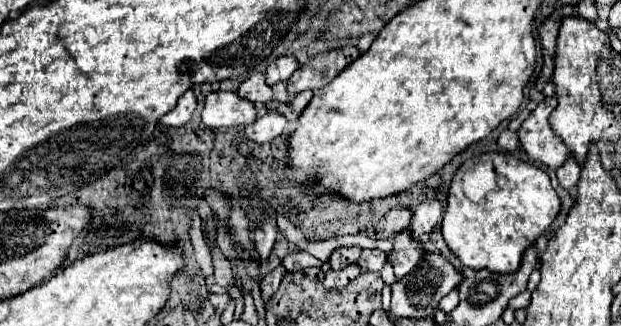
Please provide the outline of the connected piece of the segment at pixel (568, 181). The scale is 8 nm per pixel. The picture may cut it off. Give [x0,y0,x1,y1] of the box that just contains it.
[557,156,581,190]

